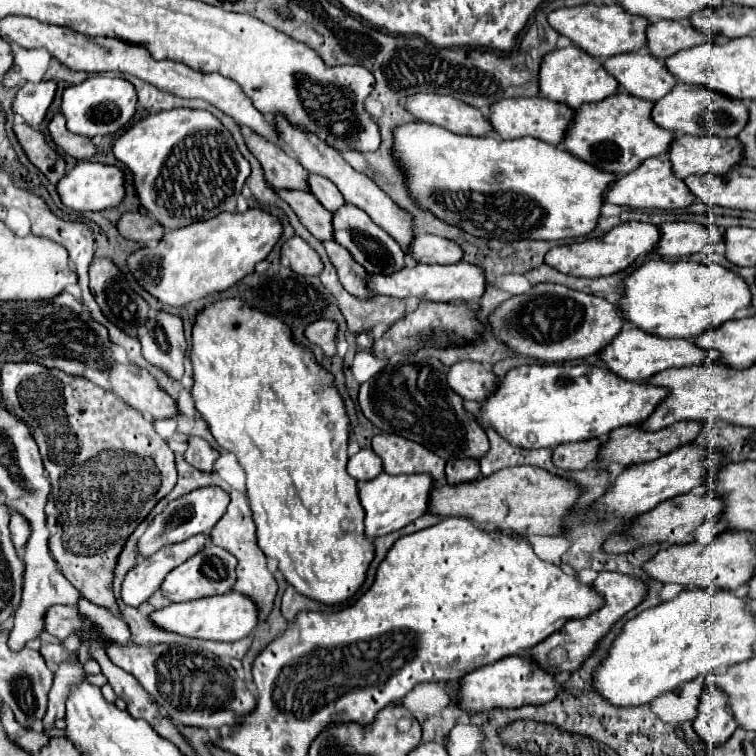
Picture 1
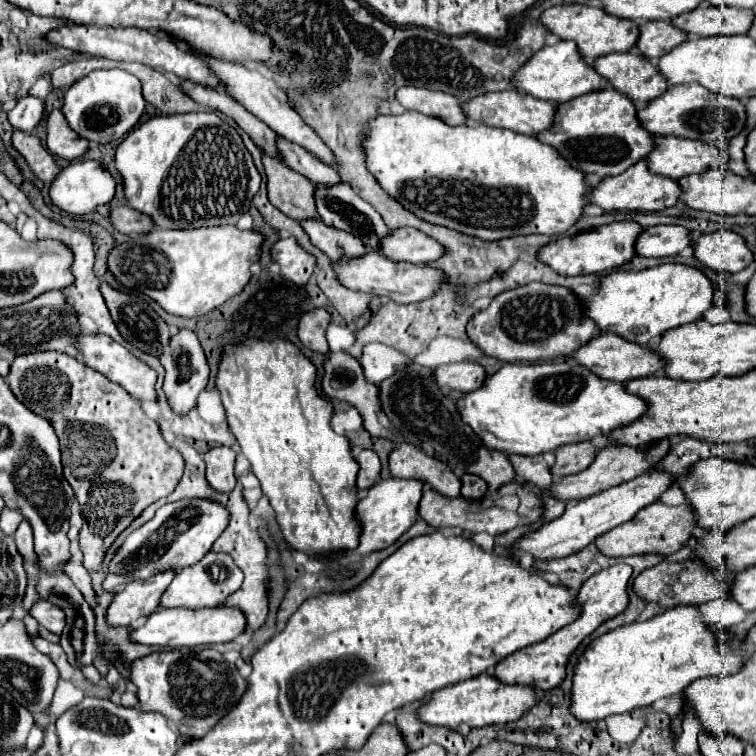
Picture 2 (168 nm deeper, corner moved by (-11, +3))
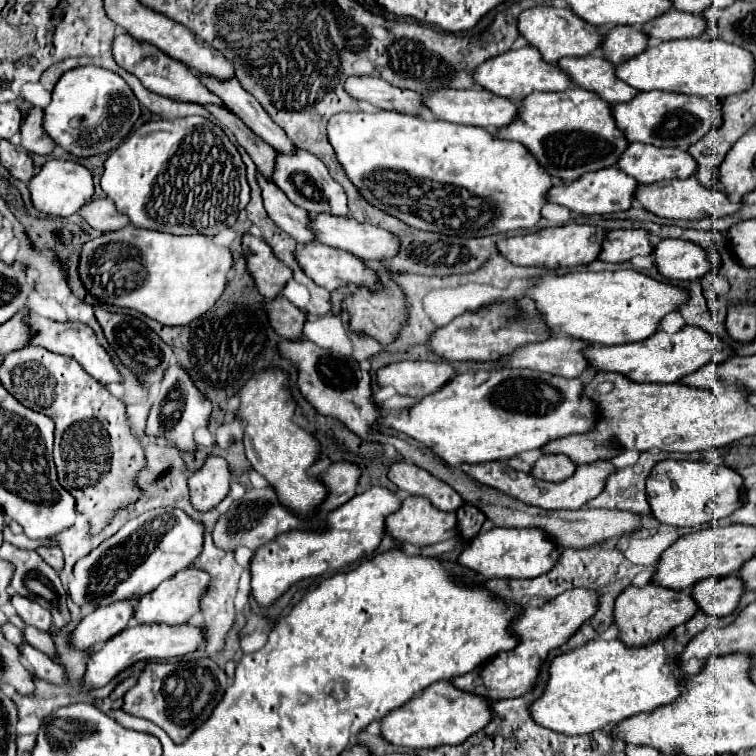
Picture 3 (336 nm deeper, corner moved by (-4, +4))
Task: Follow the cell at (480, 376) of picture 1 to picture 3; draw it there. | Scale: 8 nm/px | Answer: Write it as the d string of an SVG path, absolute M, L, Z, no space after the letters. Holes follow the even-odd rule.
M402 361L397 364L389 364L377 370L377 386L393 386L397 394L401 396L413 396L413 398L423 398L433 392L437 392L447 380L455 376L455 370L447 362L432 361Z

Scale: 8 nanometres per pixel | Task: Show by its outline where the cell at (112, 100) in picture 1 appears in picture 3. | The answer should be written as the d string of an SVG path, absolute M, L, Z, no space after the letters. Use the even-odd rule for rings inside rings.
M81 66L65 72L53 88L51 104L43 110L43 130L55 146L75 158L109 154L131 132L139 118L139 102L125 80L99 66Z

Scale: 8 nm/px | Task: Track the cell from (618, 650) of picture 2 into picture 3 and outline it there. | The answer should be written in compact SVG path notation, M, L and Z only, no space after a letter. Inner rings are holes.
M599 640L559 654L549 666L549 680L543 694L529 706L533 722L559 734L579 736L673 702L681 694L683 672L679 666L677 674L667 676L661 672L667 662L675 664L667 656L663 642L657 640L643 648L627 648L621 640Z

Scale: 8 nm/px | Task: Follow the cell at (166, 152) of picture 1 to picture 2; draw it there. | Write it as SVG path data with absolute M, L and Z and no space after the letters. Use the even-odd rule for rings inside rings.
M202 111L202 113L184 113L184 115L158 115L152 117L148 121L144 121L142 125L134 127L124 141L116 147L116 167L120 171L120 175L124 177L124 193L128 199L128 205L136 211L142 211L146 215L150 215L154 219L154 223L162 229L194 229L194 227L204 227L204 225L234 225L242 213L246 213L250 209L250 201L256 195L258 187L260 187L260 173L252 161L252 155L248 153L248 149L244 147L240 135L236 133L234 127L230 127L222 117L218 117L216 113L210 111Z

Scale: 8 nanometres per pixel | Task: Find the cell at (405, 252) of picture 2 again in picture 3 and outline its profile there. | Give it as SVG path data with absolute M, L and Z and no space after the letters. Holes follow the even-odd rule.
M309 214L309 230L315 234L315 238L321 244L327 246L335 246L341 250L351 252L357 258L365 258L365 260L383 260L383 258L391 258L397 254L399 248L399 240L393 238L393 234L389 234L383 228L377 228L373 224L361 224L355 218L341 218L341 216L333 216L333 214Z

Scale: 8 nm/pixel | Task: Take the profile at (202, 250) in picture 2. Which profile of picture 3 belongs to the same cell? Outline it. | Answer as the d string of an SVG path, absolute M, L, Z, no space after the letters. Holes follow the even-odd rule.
M129 224L81 246L79 278L85 290L101 304L137 310L163 326L181 326L199 318L215 304L225 290L231 266L231 252L215 246L213 238L173 236Z

